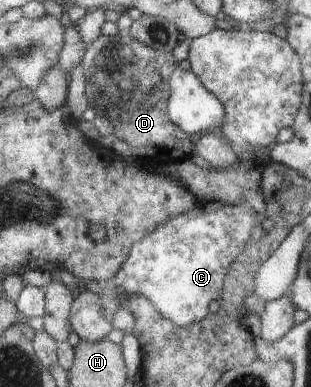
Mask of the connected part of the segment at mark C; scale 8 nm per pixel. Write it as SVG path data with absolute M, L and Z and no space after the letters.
M196 199L195 206L177 216L167 219L155 230L148 232L130 251L123 267L103 284L102 293L93 294L87 289L77 292L72 310L72 323L82 340L89 342L108 341L112 333L116 333L112 320L118 310L128 309L126 298L142 296L151 301L155 308L174 322L177 326L186 327L210 315L211 310L221 299L226 284L228 271L237 257L243 253L250 240L252 227L256 223L256 212L246 201L244 204L223 204L216 201L200 202Z

